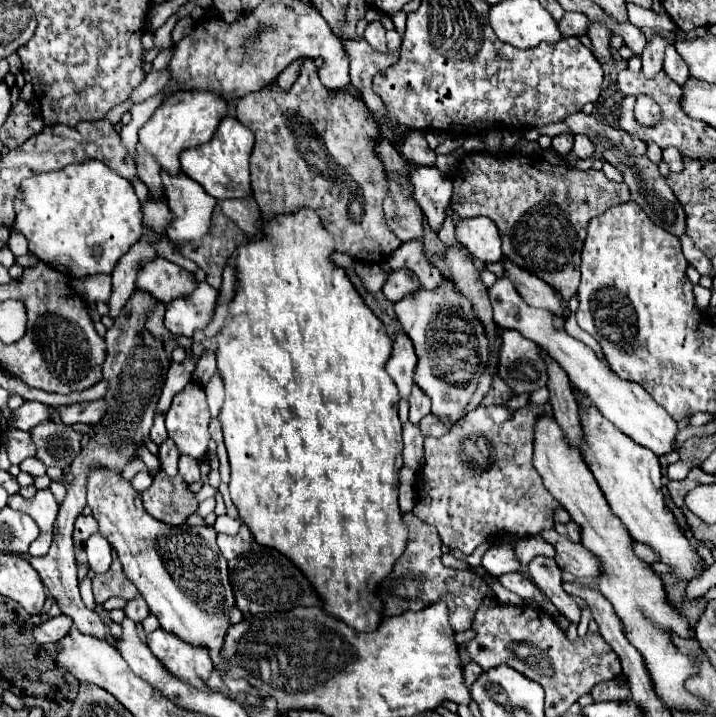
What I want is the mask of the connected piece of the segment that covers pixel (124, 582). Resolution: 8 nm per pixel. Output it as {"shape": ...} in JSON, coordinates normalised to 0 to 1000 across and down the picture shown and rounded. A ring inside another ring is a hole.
{"shape":[[[158,778],[155,795],[149,795],[147,801],[135,801],[130,806],[130,828],[133,828],[133,840],[144,842],[158,831],[183,837],[191,831],[191,820],[180,812],[180,806],[175,806],[175,798],[169,795],[169,784]]]}

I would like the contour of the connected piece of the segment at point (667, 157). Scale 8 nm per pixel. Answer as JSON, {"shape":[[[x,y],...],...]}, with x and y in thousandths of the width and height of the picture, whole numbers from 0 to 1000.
{"shape":[[[929,206],[926,209],[926,223],[934,229],[937,240],[948,240],[951,237],[951,212],[948,209],[940,209],[940,206]]]}

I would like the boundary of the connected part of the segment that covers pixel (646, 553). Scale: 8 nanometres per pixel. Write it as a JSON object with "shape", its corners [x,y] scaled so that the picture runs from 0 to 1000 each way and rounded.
{"shape":[[[884,756],[884,770],[887,770],[898,784],[904,784],[904,787],[909,787],[909,784],[918,781],[915,770],[912,770],[909,764],[904,764],[901,759],[895,759],[895,756]]]}

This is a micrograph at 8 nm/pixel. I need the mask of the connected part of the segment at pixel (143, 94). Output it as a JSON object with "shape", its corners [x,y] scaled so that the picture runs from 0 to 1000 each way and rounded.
{"shape":[[[228,95],[228,98],[211,98],[205,106],[203,106],[203,112],[191,120],[191,126],[186,126],[186,131],[180,134],[180,148],[189,148],[189,145],[197,145],[200,139],[205,139],[205,137],[211,137],[211,134],[216,134],[216,131],[222,131],[222,126],[233,117],[233,112],[236,112],[236,100],[233,100],[233,95]]]}

